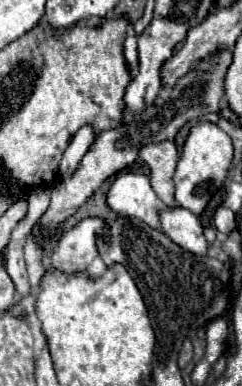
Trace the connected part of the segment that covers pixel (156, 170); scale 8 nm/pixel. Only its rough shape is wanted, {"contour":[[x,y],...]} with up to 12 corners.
{"contour":[[169,140],[147,144],[139,158],[151,168],[151,186],[169,208],[179,158]]}

